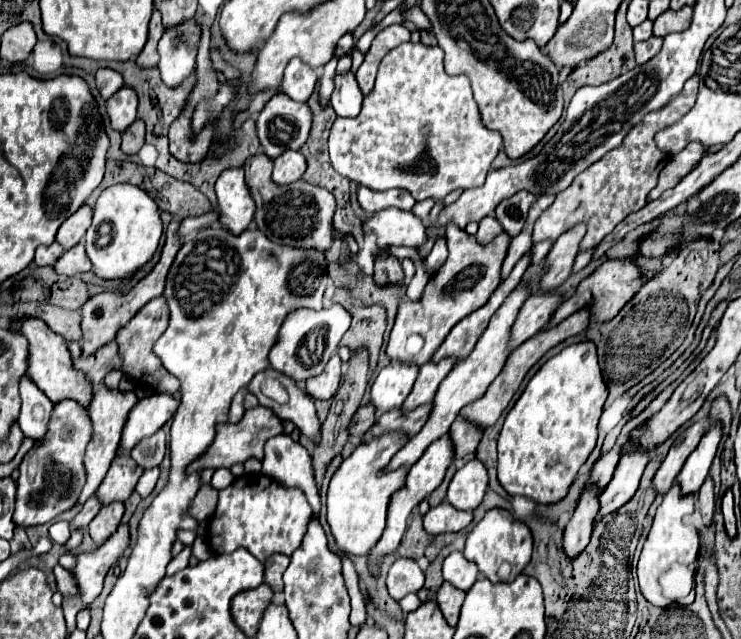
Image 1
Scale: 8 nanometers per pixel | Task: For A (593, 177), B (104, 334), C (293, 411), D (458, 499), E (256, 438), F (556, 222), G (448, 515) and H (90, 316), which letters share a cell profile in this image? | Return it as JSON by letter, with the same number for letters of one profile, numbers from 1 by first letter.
{"A":1,"B":2,"C":3,"D":4,"E":5,"F":1,"G":6,"H":2}

